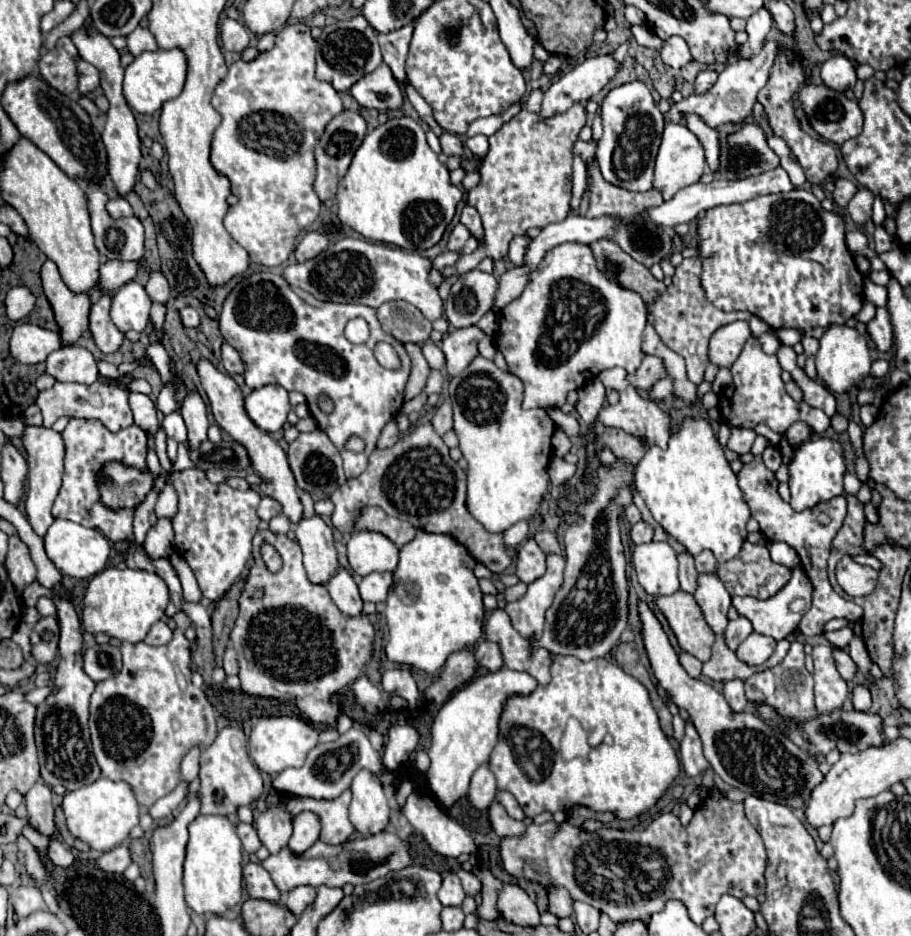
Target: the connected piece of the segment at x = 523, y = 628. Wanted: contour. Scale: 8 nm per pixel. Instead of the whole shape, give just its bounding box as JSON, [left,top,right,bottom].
[505,554,565,640]

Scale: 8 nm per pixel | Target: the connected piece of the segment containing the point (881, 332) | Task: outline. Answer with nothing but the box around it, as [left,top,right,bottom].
[867,308,893,352]

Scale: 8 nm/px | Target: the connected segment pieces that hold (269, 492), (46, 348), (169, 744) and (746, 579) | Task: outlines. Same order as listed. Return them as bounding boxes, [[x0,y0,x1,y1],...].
[[197,360,303,524],[11,324,63,364],[89,610,217,808],[695,542,791,600]]

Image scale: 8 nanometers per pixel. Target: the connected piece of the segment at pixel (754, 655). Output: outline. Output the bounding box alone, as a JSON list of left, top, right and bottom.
[737,634,775,666]

